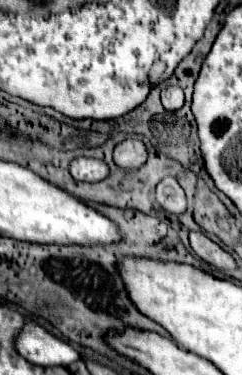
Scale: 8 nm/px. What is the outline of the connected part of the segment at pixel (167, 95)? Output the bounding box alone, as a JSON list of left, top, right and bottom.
[161,87,183,111]

